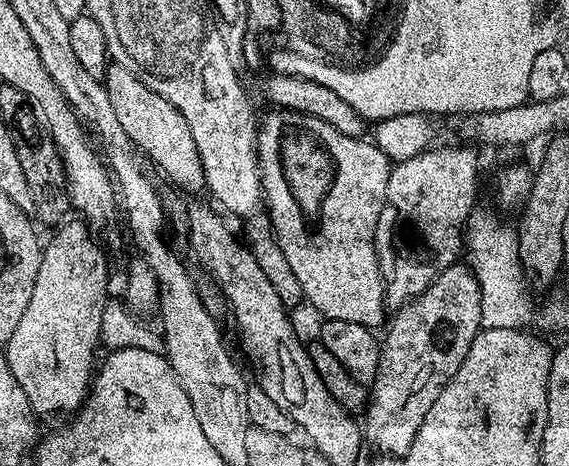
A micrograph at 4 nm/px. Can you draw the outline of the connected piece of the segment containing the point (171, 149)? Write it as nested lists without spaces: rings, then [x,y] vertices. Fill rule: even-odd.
[[[118,64],[108,69],[105,85],[117,122],[125,128],[126,135],[136,149],[144,155],[147,153],[181,189],[203,190],[207,185],[207,177],[185,116],[177,112],[177,108],[173,108],[165,96],[157,96],[157,92],[153,92],[153,88],[145,85],[136,74],[126,73]]]

